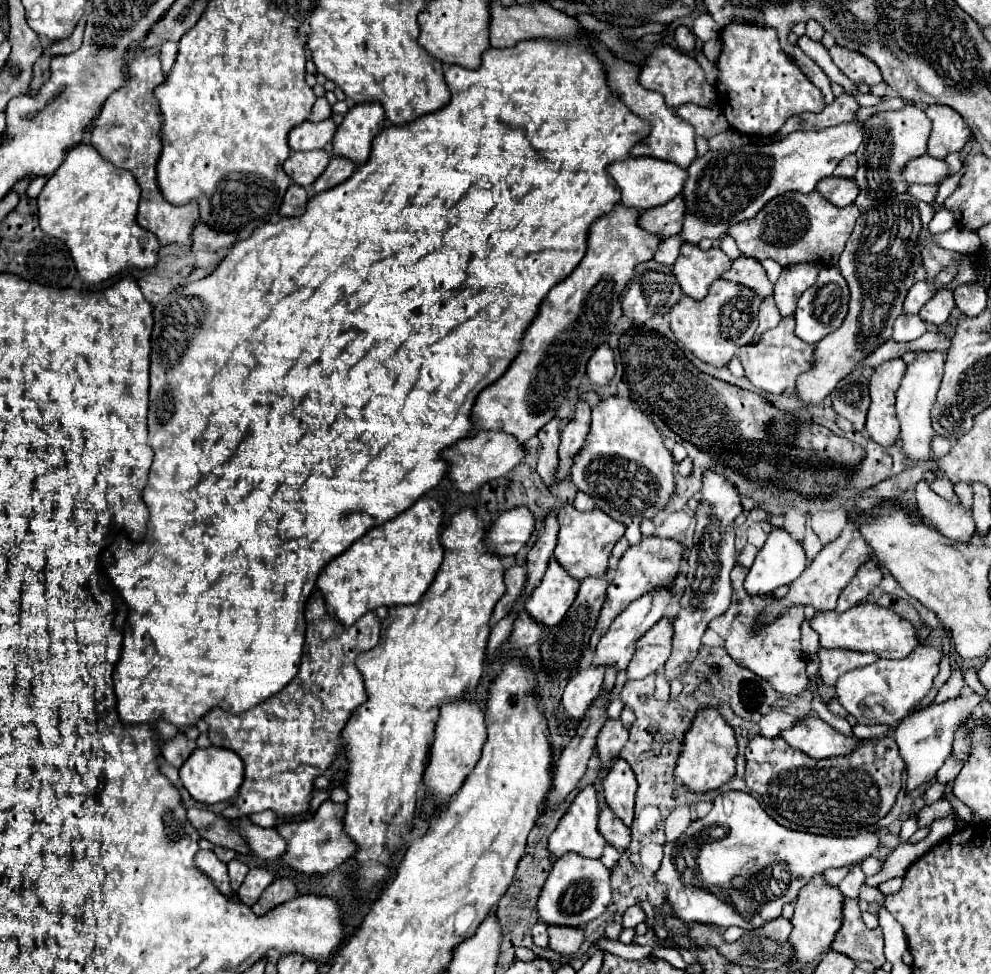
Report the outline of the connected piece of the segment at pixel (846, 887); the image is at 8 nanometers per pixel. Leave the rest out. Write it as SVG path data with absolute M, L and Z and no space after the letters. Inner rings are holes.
M854 866L852 870L850 870L850 874L838 884L838 888L844 892L844 896L846 898L858 898L858 894L860 894L860 886L864 884L864 872L860 870L860 866Z

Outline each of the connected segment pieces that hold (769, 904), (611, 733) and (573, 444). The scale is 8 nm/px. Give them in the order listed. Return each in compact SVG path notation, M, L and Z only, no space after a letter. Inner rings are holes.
M726 792L714 800L706 818L692 822L678 840L664 844L664 860L656 878L668 886L668 904L686 924L702 922L756 930L778 918L782 906L794 902L800 888L814 874L854 864L860 858L872 856L876 848L878 834L874 832L854 838L832 838L788 830L774 822L750 794ZM712 824L724 826L728 834L722 840L702 844L694 858L694 852L684 844L686 838L698 838L698 832Z
M608 718L596 738L598 754L600 754L600 760L604 766L608 766L620 754L626 740L628 740L628 728L622 724L622 720Z
M578 402L574 416L568 420L568 424L560 432L560 464L558 464L558 478L568 478L572 458L580 452L586 434L590 428L590 406L586 402Z

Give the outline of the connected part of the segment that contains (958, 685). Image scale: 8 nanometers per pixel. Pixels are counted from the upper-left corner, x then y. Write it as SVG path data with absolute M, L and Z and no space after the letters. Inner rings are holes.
M954 670L950 680L940 688L940 692L936 694L934 702L932 704L942 704L946 700L952 700L952 698L958 698L960 692L962 692L962 686L964 686L964 680L962 680L962 672L960 670Z

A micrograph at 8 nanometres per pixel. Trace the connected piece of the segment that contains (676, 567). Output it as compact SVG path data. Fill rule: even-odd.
M646 536L646 538L642 538L640 544L628 546L628 550L622 554L622 558L618 562L618 568L614 572L610 588L606 590L606 602L600 610L596 628L592 632L590 650L596 648L598 640L606 634L606 628L614 622L614 618L620 612L624 612L624 608L628 608L630 602L646 596L648 592L654 592L658 588L674 586L674 580L680 574L680 564L684 560L684 552L686 552L686 548L680 542L670 540L670 538L658 538L658 536Z

